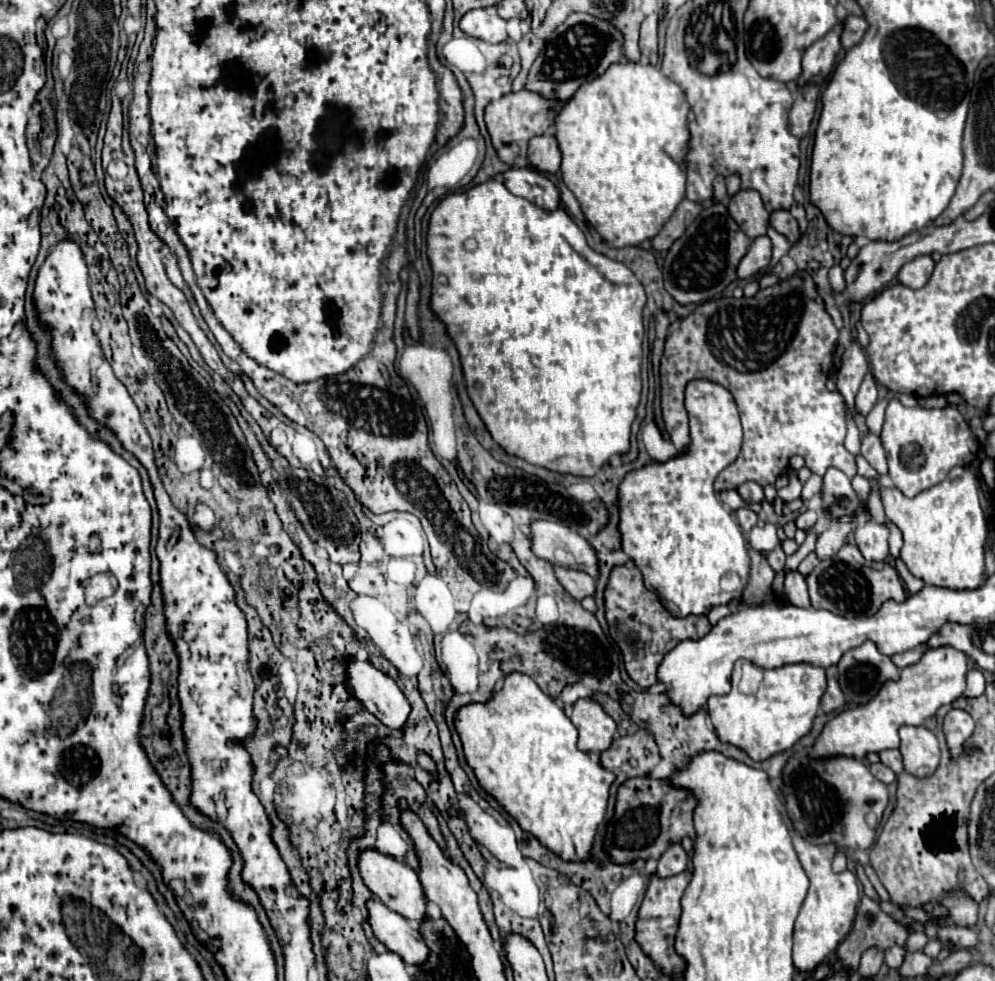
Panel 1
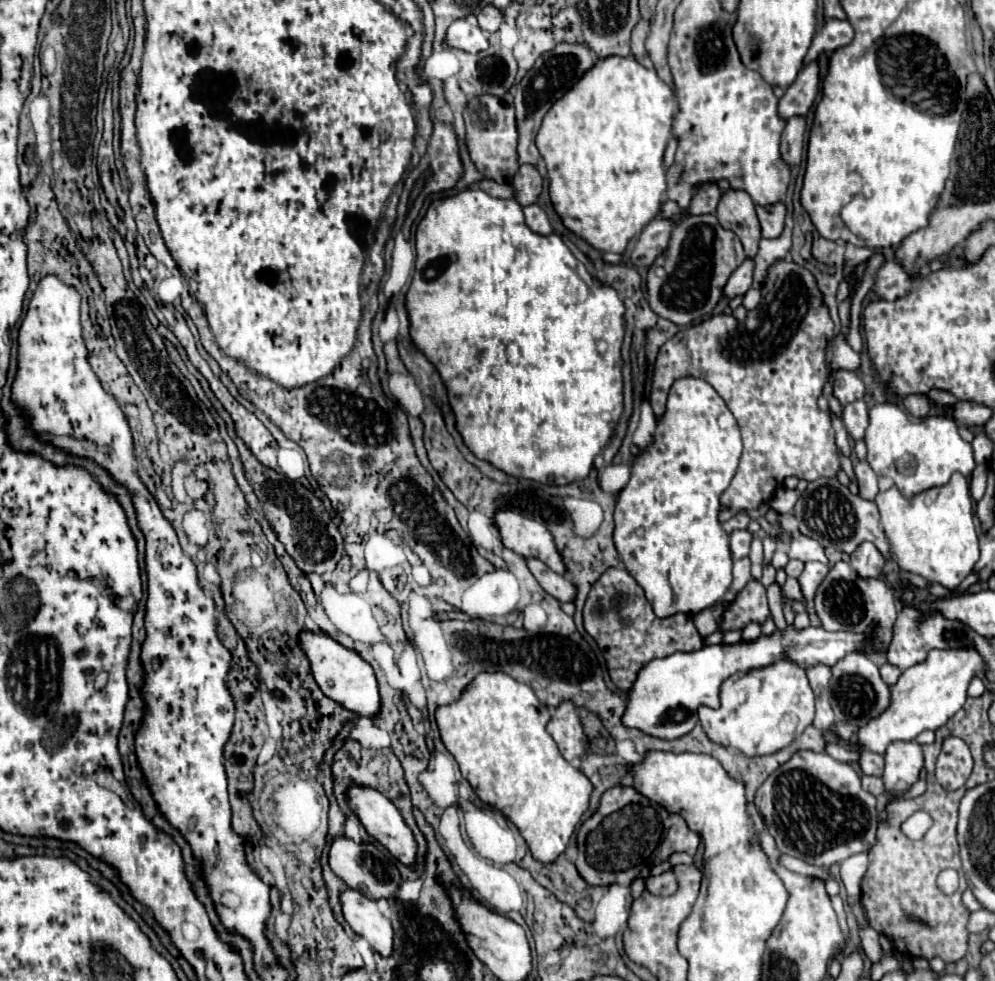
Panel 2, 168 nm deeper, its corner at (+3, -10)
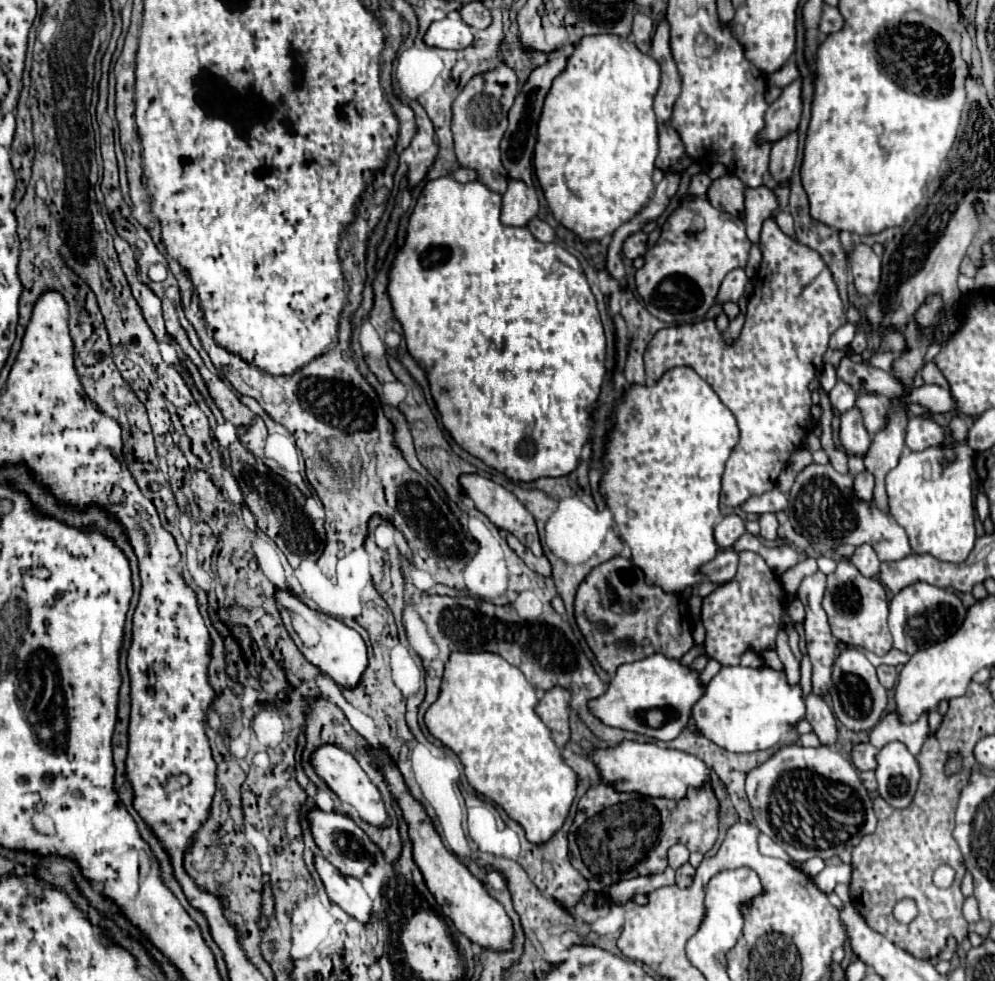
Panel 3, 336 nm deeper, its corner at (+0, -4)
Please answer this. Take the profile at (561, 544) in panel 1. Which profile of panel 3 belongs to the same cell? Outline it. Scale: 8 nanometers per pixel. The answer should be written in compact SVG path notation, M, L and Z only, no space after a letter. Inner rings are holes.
M477 473L461 475L461 477L459 477L459 483L463 485L465 495L475 503L475 507L477 507L483 515L487 515L487 519L489 519L495 527L499 527L501 531L513 533L513 535L515 535L527 549L531 549L537 557L543 555L543 549L541 549L541 543L539 543L539 535L537 535L537 529L535 529L535 521L533 521L531 513L517 501L517 497L515 497L511 491L507 491L503 485L499 485L499 483L495 483L495 481L487 479L487 477L481 477L481 475L477 475Z

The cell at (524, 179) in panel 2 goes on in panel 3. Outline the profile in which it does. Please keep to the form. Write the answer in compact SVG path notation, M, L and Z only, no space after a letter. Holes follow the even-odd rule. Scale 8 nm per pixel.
M509 181L509 189L501 195L501 221L511 227L525 227L539 211L537 193L523 181Z

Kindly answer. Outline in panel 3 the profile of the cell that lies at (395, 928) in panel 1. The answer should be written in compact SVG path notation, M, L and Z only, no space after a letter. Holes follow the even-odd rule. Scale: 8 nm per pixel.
M319 851L313 853L313 863L329 899L353 915L357 921L367 923L371 917L371 899L363 891L359 879L339 873L339 869L335 869L323 855L319 855Z

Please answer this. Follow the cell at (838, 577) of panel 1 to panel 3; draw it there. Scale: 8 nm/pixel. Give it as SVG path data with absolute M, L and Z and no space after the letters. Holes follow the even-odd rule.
M839 561L837 569L827 577L827 591L823 597L823 609L829 617L829 627L835 639L841 639L849 645L859 645L875 655L885 655L893 647L893 639L887 627L889 613L887 593L879 579L863 577L851 561Z

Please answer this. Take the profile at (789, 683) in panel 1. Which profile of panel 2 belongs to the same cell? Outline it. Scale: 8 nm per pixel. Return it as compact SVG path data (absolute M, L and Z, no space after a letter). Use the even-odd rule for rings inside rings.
M778 661L764 669L728 677L720 689L720 707L700 707L698 717L714 743L738 749L746 757L772 755L788 747L796 739L798 729L802 733L812 725L814 693L802 667Z

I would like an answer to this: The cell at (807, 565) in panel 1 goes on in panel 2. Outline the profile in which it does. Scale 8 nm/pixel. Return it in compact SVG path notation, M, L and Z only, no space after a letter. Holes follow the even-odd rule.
M788 577L783 590L786 593L785 596L791 600L800 601L804 606L807 605L806 600L801 592L801 587L796 578Z

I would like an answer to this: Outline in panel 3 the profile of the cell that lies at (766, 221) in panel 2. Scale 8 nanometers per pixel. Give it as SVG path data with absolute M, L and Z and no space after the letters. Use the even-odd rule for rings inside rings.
M765 185L761 187L745 187L745 225L747 225L747 237L751 243L759 241L759 231L765 219L773 217L777 209L777 199L771 189Z

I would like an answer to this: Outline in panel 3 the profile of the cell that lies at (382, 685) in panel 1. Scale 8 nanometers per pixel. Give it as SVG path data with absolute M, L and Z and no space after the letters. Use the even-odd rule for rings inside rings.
M277 587L275 593L273 593L273 597L275 597L275 605L277 605L279 613L281 613L281 619L283 619L285 629L289 631L291 639L297 643L297 647L299 647L299 651L305 655L305 659L311 661L315 667L319 667L323 673L327 673L335 683L345 685L345 687L355 687L355 685L359 683L359 679L361 679L365 667L367 667L367 647L365 647L361 635L359 635L355 629L351 629L351 627L347 627L345 623L341 623L339 619L335 619L335 617L331 617L331 615L325 615L325 613L321 613L321 611L309 609L303 601L299 601L293 593L289 593L289 591L285 591L285 589L279 589L279 587ZM291 615L301 615L307 623L311 623L311 625L317 629L317 633L319 633L319 643L317 643L315 647L307 647L307 645L301 641L301 637L295 633L295 629L293 629L293 625L291 625Z

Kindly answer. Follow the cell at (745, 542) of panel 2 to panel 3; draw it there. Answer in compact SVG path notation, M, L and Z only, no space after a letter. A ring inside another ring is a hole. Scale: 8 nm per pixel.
M725 549L717 553L717 559L711 565L703 565L703 573L711 583L727 583L735 577L737 571L737 553L733 549Z

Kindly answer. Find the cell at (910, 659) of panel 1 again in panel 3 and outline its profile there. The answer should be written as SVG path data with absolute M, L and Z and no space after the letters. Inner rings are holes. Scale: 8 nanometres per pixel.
M879 665L877 667L877 677L879 677L879 681L885 689L891 689L897 681L897 669L889 667L889 665Z

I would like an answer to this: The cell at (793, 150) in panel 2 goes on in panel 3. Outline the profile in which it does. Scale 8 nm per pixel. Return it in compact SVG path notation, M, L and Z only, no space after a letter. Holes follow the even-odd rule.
M789 133L787 137L783 137L771 147L769 171L771 171L771 177L783 187L789 183L795 157L797 157L797 133Z

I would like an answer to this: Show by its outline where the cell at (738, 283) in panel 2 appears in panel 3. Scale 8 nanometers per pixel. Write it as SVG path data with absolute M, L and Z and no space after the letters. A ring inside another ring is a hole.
M733 269L731 273L727 273L727 277L723 279L719 293L717 293L717 303L723 305L727 301L737 303L739 297L745 293L745 285L747 285L747 275L743 269Z

